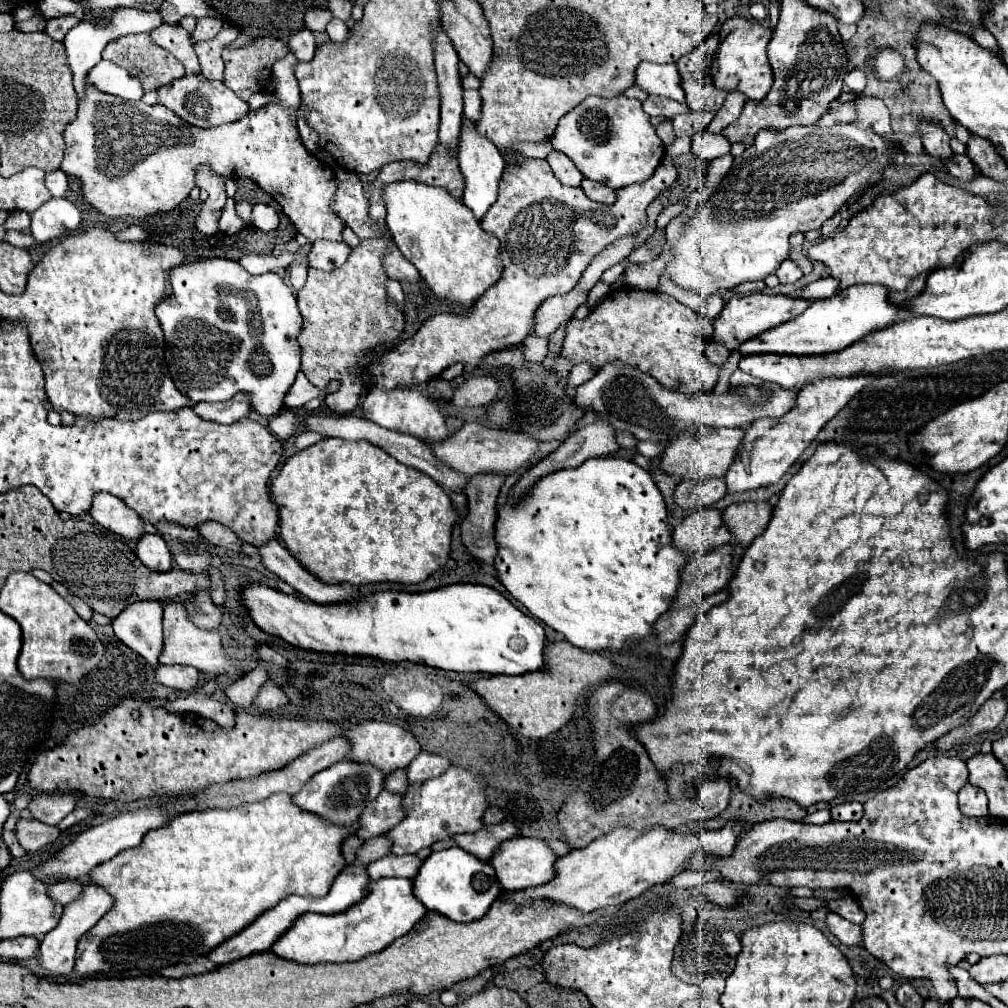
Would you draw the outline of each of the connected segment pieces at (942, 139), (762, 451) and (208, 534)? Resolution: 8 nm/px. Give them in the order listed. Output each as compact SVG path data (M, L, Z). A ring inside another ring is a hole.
M918 125L924 151L936 159L950 159L954 153L950 149L950 135L934 125Z
M854 377L854 381L818 381L818 385L806 385L806 389L798 391L796 407L792 407L780 419L758 419L752 421L744 433L742 443L738 445L738 453L734 463L724 475L726 493L744 493L754 491L772 483L778 483L780 477L796 463L802 451L816 439L820 429L866 385L876 377Z
M204 521L200 525L196 525L196 531L210 543L210 545L218 545L230 551L240 551L240 539L234 537L234 533L230 533L230 529L218 525L216 521Z

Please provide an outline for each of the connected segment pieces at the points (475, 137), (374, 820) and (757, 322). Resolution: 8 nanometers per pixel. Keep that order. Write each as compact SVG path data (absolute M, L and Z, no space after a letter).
M464 117L456 157L458 157L458 163L460 163L460 171L462 171L462 175L466 179L462 203L468 209L472 209L474 217L480 221L484 217L484 213L490 209L490 205L496 201L496 197L498 197L498 181L502 177L502 171L504 171L502 153L498 151L498 147L490 139L482 137L476 131L476 121L470 121L470 119Z
M382 789L376 801L366 805L366 809L362 811L356 837L360 837L362 841L378 837L380 833L386 833L390 827L398 825L398 821L402 819L404 819L402 797L398 793Z
M752 293L746 297L732 297L720 311L720 315L714 319L714 333L710 335L710 341L716 345L724 345L730 351L738 349L742 341L764 333L766 329L772 329L774 325L780 325L782 321L790 321L790 317L796 317L802 313L810 301L802 301L800 297L788 297L788 295L764 295L764 293Z

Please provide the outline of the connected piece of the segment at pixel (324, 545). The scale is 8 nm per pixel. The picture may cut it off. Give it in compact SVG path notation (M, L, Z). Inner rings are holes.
M322 439L316 445L310 445L298 453L294 453L282 465L278 477L274 477L274 481L270 483L270 497L278 507L280 537L286 543L286 549L294 557L298 557L298 561L304 565L306 571L310 571L322 583L330 583L330 585L340 585L340 583L366 585L366 583L380 583L380 581L392 581L392 583L420 583L420 581L424 581L426 577L430 577L438 567L442 567L448 561L450 533L452 533L452 525L458 519L456 511L452 509L450 497L442 491L442 487L434 479L420 473L418 469L412 469L412 467L398 463L394 457L384 453L380 447L370 445L368 441L350 443L350 441L342 441L342 439Z

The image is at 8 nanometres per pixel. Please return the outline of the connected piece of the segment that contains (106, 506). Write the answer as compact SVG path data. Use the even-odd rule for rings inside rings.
M96 493L90 507L90 517L100 523L104 529L126 537L130 541L136 541L142 537L144 521L138 517L138 513L130 511L118 497L110 493Z

